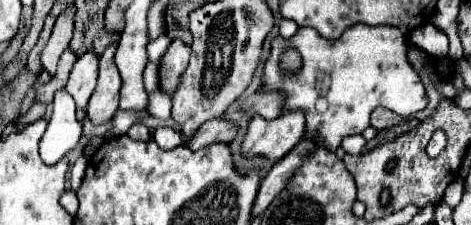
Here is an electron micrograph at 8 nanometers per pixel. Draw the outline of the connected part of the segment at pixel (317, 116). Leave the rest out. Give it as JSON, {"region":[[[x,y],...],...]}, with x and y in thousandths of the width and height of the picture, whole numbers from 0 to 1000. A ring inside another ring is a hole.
{"region":[[[747,111],[726,147],[722,173],[688,173],[671,129],[641,120],[616,173],[603,173],[594,156],[577,173],[573,253],[565,262],[561,324],[556,324],[556,404],[603,413],[599,502],[641,493],[650,520],[645,618],[679,636],[696,671],[713,671],[730,609],[769,591],[786,556],[786,502],[798,476],[820,476],[820,484],[845,502],[849,520],[870,520],[909,467],[900,369],[892,360],[892,333],[879,316],[879,298],[866,280],[862,227],[866,227],[862,156],[849,129],[824,120],[824,111],[807,111],[807,120]],[[611,209],[637,227],[637,244],[645,262],[645,298],[628,333],[594,333],[594,307],[590,307],[590,253]]]}

